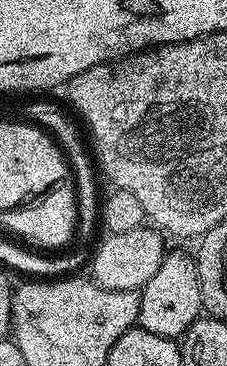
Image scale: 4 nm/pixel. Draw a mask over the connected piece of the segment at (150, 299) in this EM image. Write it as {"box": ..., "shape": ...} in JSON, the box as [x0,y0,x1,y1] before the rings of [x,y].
{"box":[137,254,203,340],"shape":[[[167,254],[162,260],[160,269],[152,273],[145,287],[141,288],[140,313],[137,326],[148,333],[156,333],[160,337],[177,340],[186,334],[186,330],[203,314],[202,294],[200,293],[200,277],[198,265],[193,254]]]}

